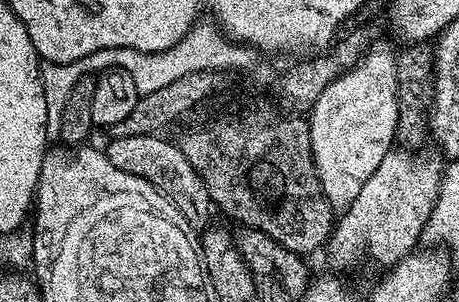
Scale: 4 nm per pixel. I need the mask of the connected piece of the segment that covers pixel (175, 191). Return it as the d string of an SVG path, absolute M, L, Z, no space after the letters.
M150 134L110 138L107 146L104 146L104 153L108 160L112 160L112 164L116 164L116 168L120 168L120 172L147 178L160 193L172 200L172 204L176 204L176 208L180 208L180 212L184 212L191 226L205 227L205 222L210 218L210 210L212 211L208 188L204 188L204 180L200 180L196 168L188 164L188 156L184 156L181 145L174 143L173 146L164 137L166 136Z

